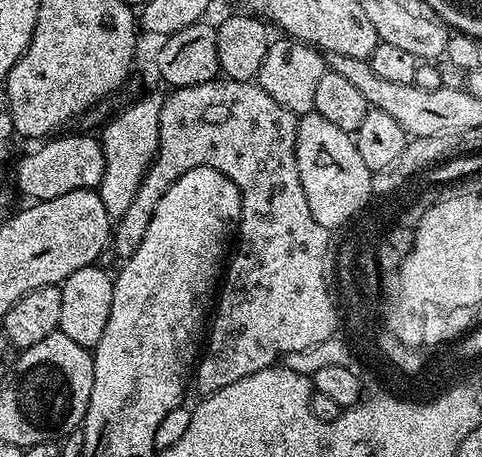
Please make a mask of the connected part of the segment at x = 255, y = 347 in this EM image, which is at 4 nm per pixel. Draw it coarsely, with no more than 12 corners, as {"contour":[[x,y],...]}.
{"contour":[[259,83],[169,91],[115,223],[126,261],[197,164],[240,191],[200,394],[336,332],[296,113]]}

